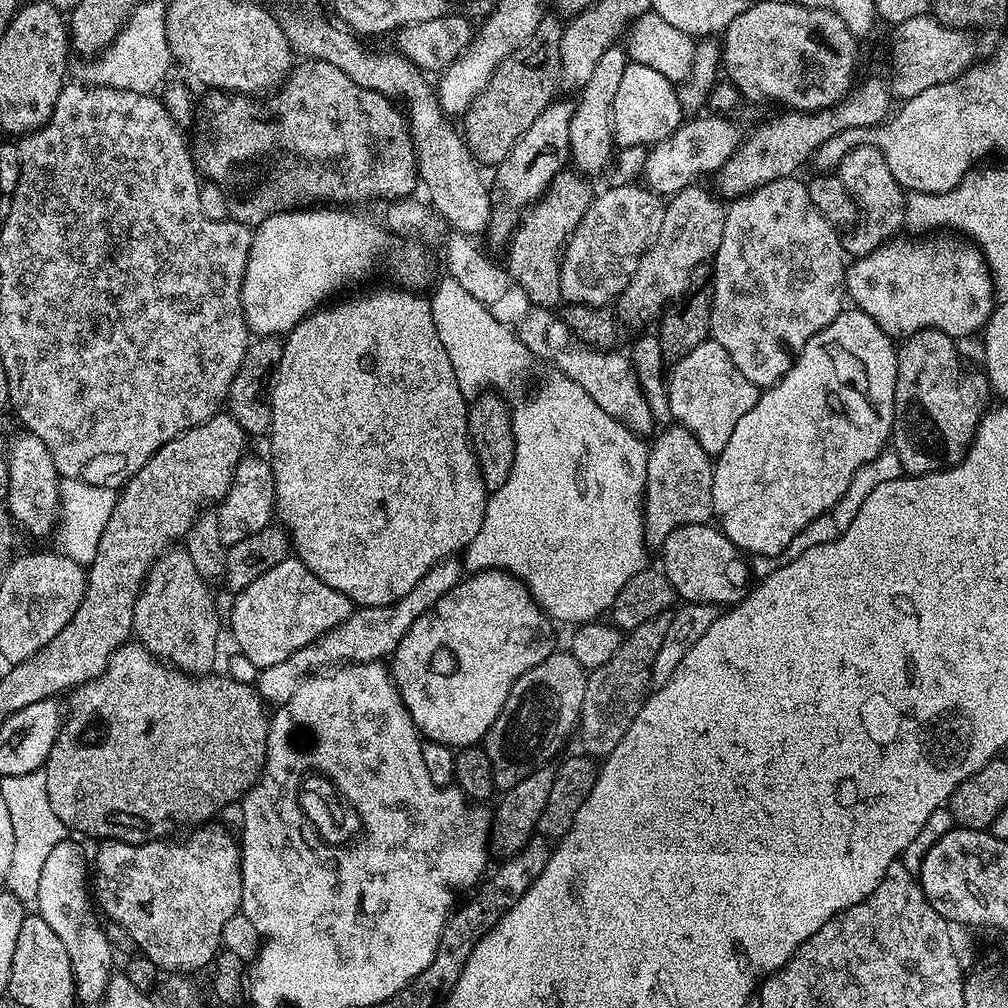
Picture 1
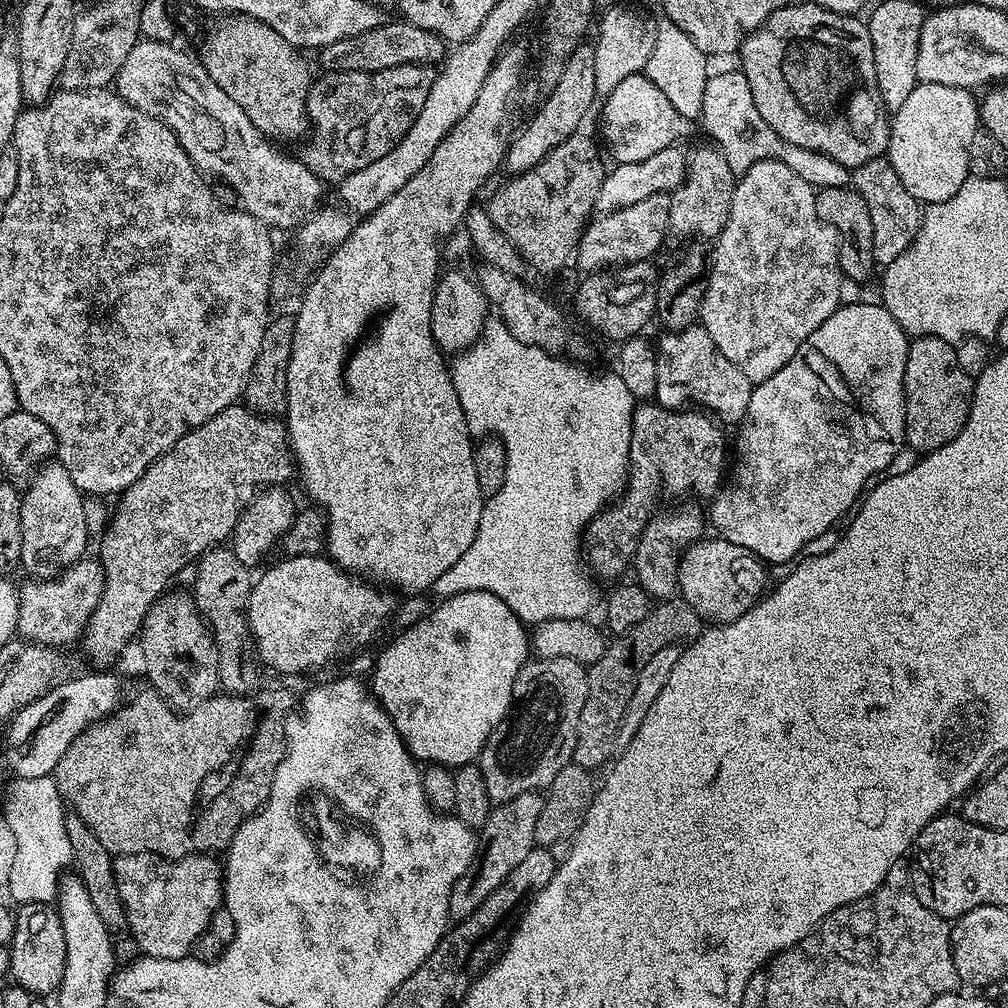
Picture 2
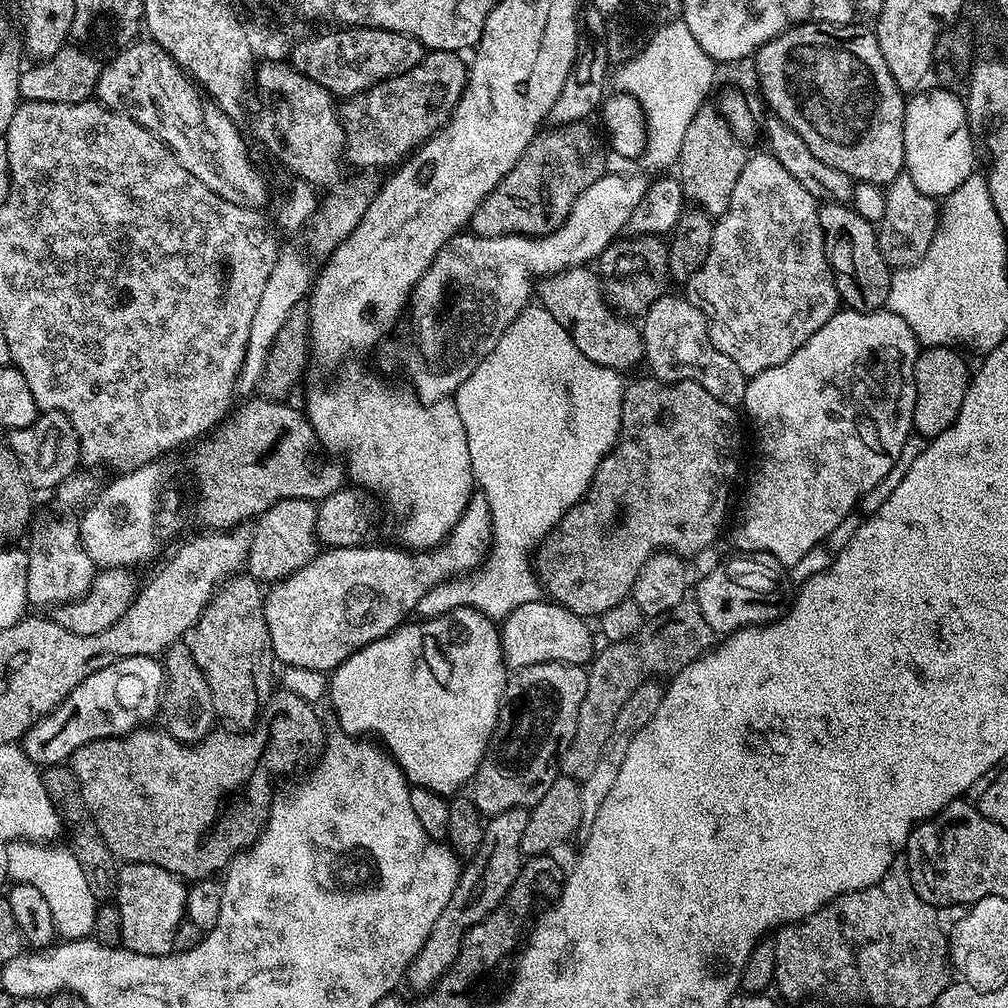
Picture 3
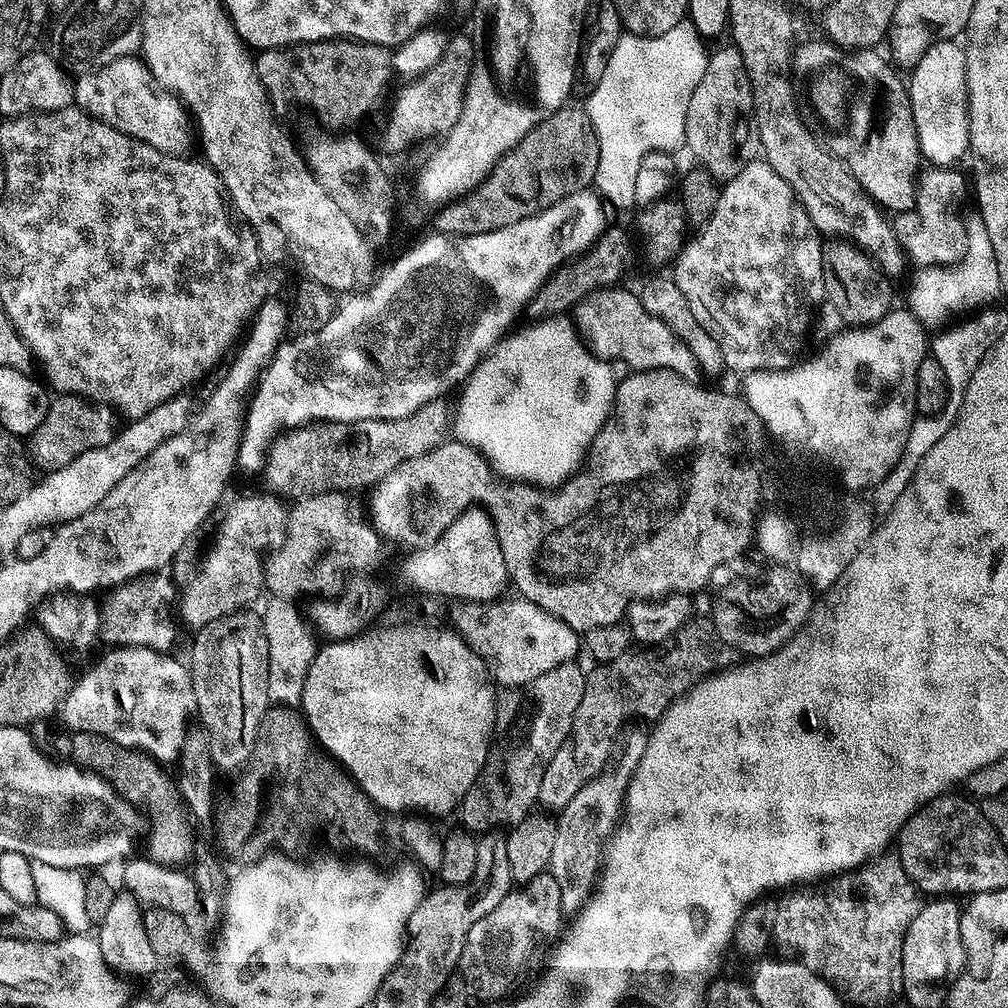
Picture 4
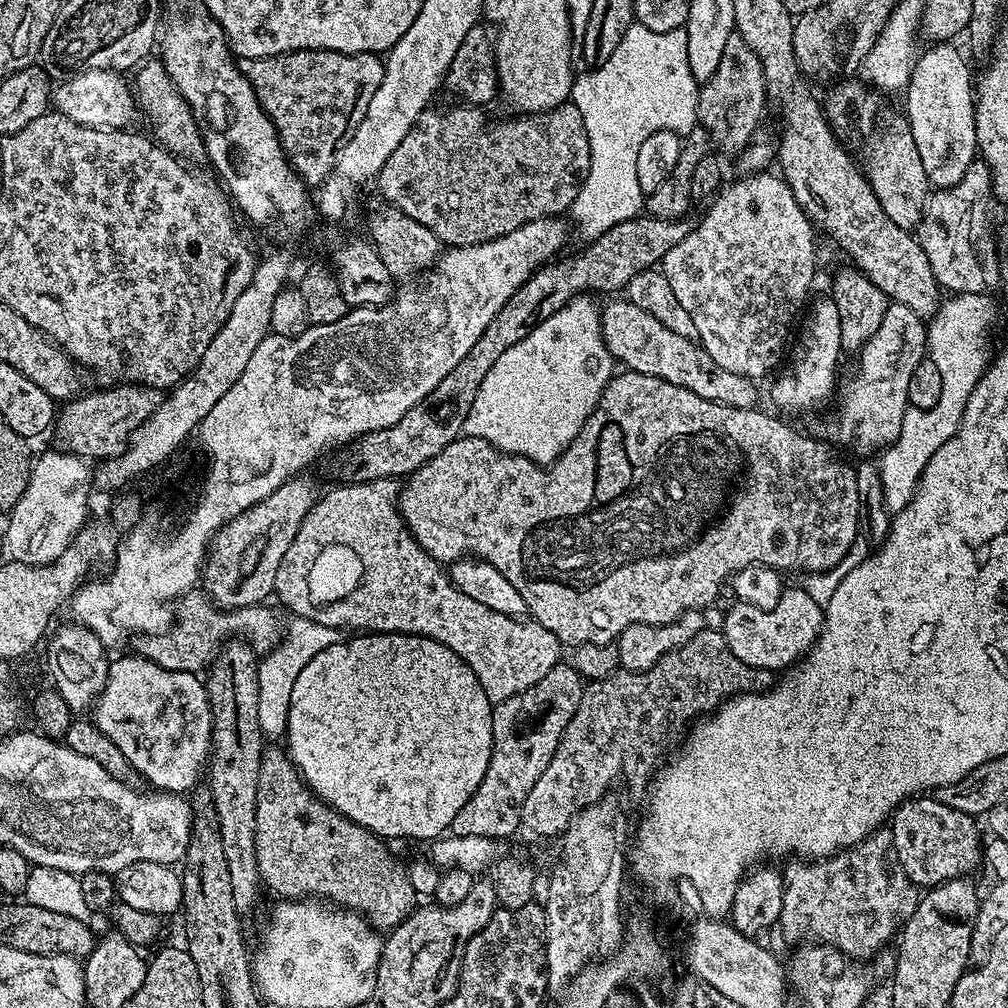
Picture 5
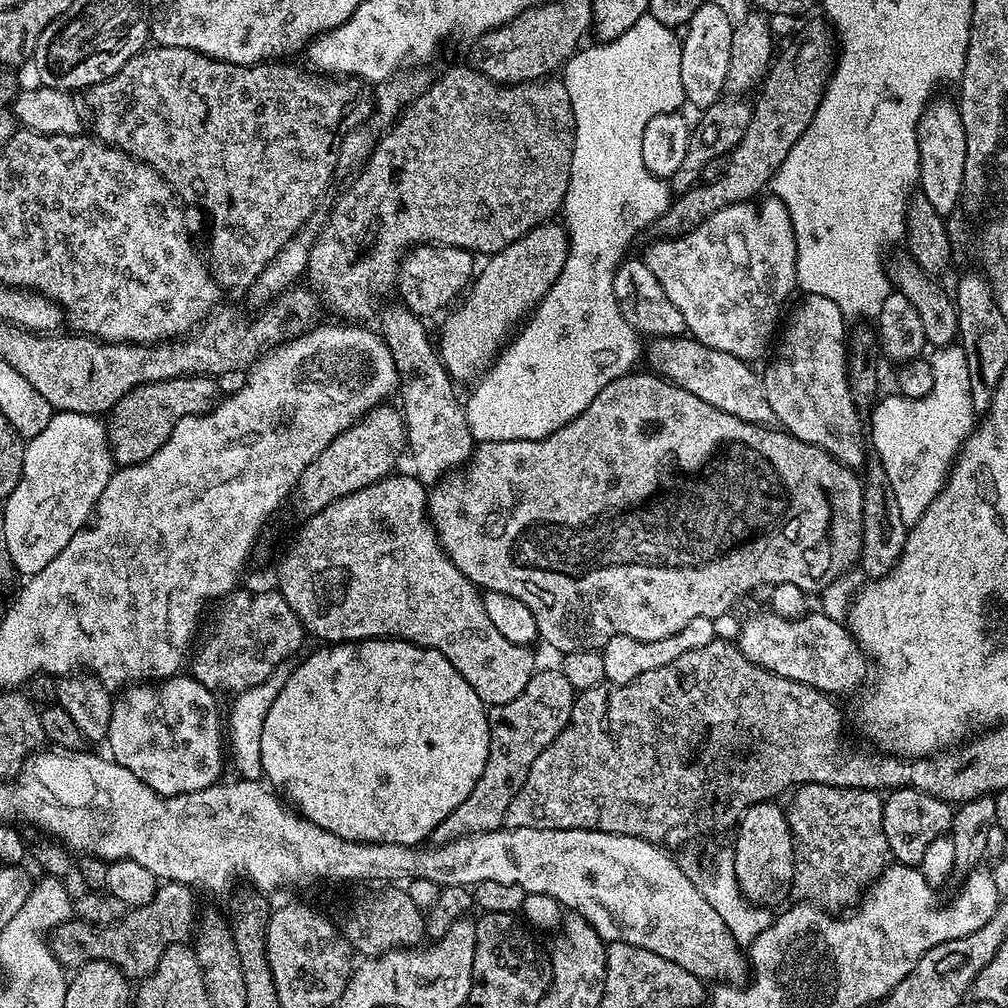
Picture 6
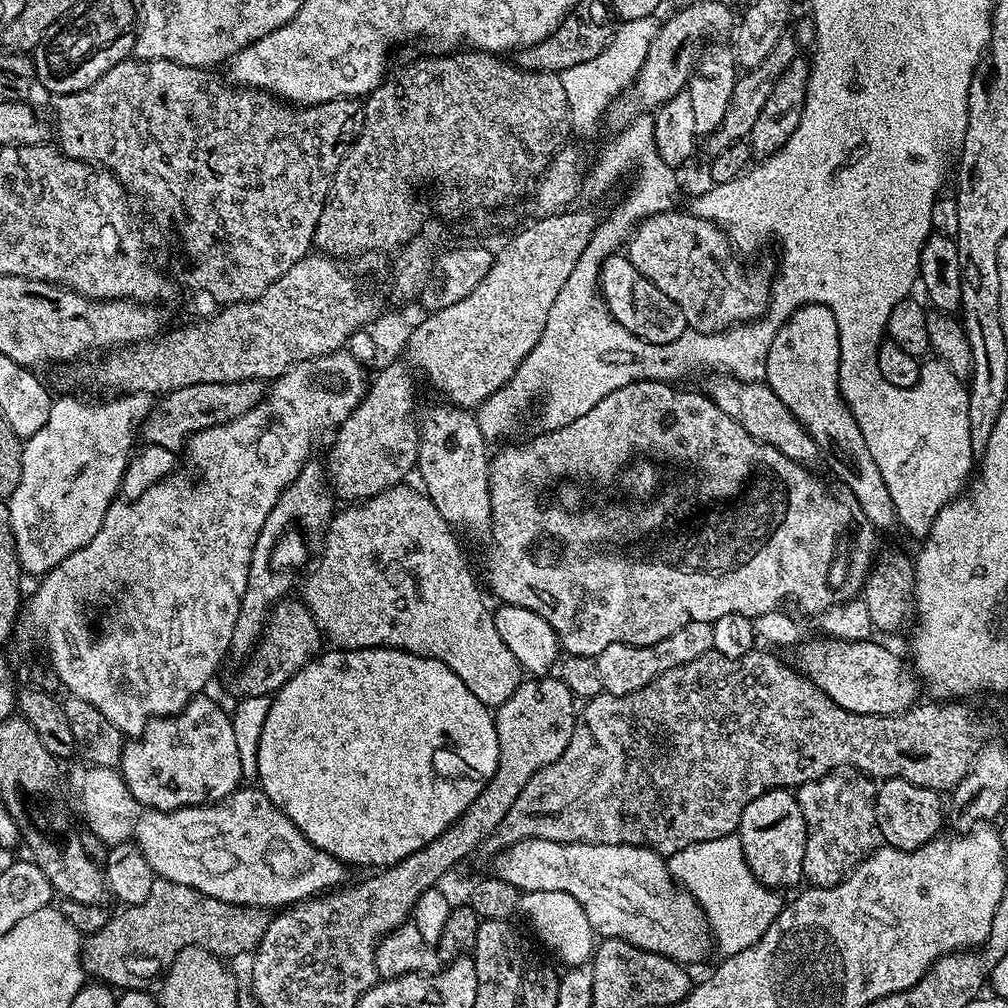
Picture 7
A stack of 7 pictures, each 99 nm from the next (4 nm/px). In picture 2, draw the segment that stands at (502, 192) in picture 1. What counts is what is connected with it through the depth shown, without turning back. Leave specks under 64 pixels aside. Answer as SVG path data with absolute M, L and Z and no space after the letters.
M588 42L577 44L575 50L568 56L558 82L545 95L548 97L541 102L540 109L529 118L528 125L513 140L511 137L506 148L506 168L509 168L509 173L519 174L538 166L538 162L542 162L542 158L546 158L546 154L550 154L554 146L566 142L566 138L581 131L580 123L587 118L592 103L596 100L596 104L598 100L594 78L594 56L593 45Z

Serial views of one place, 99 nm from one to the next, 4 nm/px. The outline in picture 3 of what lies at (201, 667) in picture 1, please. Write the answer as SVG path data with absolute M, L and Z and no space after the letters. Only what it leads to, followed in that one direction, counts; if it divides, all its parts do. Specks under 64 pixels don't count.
M177 642L163 653L164 666L164 694L162 697L163 727L180 744L198 744L205 740L209 732L213 731L218 717L212 708L212 695L206 678L194 662L192 649L187 643Z

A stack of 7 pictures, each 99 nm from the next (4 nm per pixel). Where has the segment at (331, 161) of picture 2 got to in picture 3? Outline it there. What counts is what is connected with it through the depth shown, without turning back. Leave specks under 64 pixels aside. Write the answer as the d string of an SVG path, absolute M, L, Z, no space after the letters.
M425 51L424 57L406 74L398 74L389 80L378 82L367 92L345 99L339 109L340 119L344 125L344 155L347 163L357 164L360 170L376 170L387 164L396 166L413 150L420 147L429 136L436 133L456 110L456 104L464 94L466 64L455 52Z

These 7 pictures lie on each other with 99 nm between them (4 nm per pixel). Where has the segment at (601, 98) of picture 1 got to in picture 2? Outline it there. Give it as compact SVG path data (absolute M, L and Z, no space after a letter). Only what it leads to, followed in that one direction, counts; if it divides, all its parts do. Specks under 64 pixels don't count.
M614 6L603 14L593 43L597 95L610 94L624 78L643 71L656 45L659 25L659 21L652 15L632 6Z

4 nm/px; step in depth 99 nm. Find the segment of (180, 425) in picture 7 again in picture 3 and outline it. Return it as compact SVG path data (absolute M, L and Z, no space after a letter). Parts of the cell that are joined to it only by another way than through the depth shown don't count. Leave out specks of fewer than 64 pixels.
M41 411L36 420L30 422L30 426L13 428L7 433L7 437L8 444L18 458L25 480L33 489L54 490L81 467L78 434L74 430L70 418L66 418L66 414Z

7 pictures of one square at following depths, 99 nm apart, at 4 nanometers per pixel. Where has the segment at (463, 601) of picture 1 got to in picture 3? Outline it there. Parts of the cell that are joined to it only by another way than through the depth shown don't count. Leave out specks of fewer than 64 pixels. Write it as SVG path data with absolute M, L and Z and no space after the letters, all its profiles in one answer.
M455 608L444 616L434 616L424 618L419 621L421 624L405 622L390 634L370 642L364 648L360 648L346 662L342 662L338 667L332 669L328 681L326 693L327 703L332 703L332 708L336 711L336 720L340 723L341 733L358 736L361 738L371 734L386 749L389 756L396 761L396 765L404 771L409 785L434 790L439 796L448 798L459 793L460 788L469 783L475 776L478 766L482 762L484 752L488 749L488 744L492 740L492 732L496 728L496 723L500 721L500 710L504 703L504 687L508 685L510 669L504 662L504 652L500 648L500 628L486 614L482 614L473 608Z

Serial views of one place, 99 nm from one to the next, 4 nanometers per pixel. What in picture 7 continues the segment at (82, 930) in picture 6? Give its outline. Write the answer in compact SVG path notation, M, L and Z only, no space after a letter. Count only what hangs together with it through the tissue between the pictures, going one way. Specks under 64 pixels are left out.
M153 879L150 894L140 904L129 904L119 909L121 912L108 918L105 925L96 933L83 941L80 949L80 963L85 973L92 972L97 981L103 982L116 990L140 990L147 980L155 981L171 964L173 958L187 948L205 947L221 958L240 956L243 952L255 953L260 944L262 934L266 934L266 926L270 919L267 908L248 908L245 904L222 902L218 898L210 898L190 886L182 886L178 882Z

